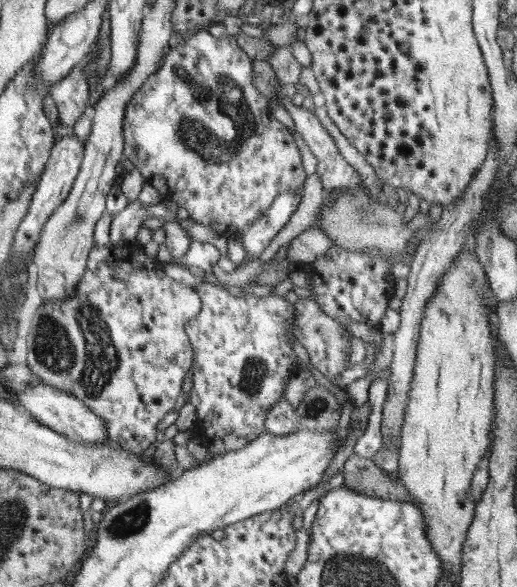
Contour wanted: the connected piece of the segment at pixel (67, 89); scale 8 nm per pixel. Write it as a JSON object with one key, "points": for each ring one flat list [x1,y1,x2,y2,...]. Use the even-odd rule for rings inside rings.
{"points":[[85,62,75,65,71,72,51,86,49,94,58,108,58,120,73,127,89,101,89,81,84,75]]}

